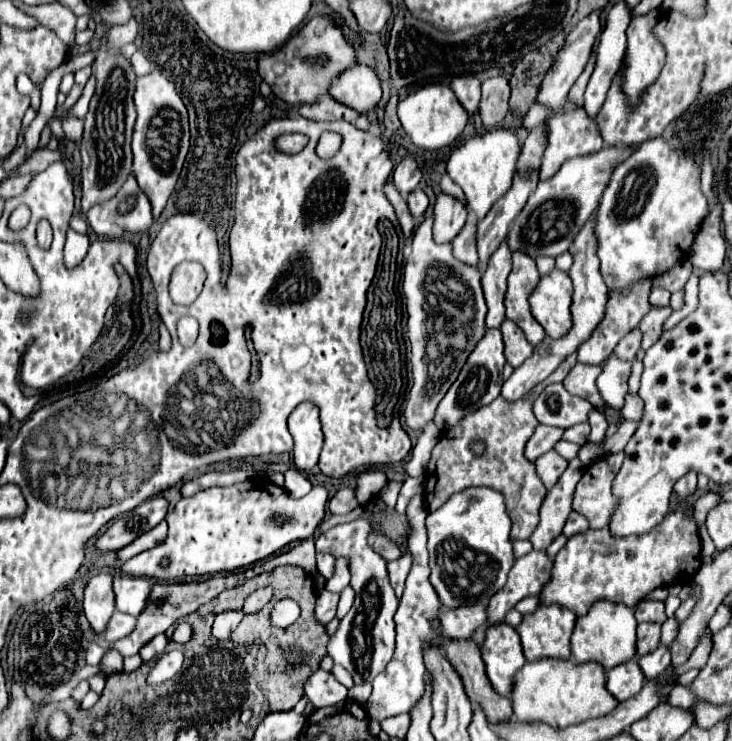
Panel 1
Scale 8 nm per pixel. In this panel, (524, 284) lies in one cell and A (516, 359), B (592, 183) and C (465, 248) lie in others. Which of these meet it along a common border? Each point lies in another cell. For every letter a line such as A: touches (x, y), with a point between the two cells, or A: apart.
A: touches (522, 331)
B: touches (525, 253)
C: apart

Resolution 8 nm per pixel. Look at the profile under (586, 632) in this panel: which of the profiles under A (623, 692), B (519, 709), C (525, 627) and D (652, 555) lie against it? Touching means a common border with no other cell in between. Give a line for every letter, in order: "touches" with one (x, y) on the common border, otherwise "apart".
A: touches (621, 663)
B: touches (589, 661)
C: touches (570, 638)
D: touches (610, 601)

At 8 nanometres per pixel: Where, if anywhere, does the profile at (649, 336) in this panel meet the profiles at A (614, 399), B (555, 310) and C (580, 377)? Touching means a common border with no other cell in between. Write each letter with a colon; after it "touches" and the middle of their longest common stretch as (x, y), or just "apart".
A: apart
B: apart
C: apart

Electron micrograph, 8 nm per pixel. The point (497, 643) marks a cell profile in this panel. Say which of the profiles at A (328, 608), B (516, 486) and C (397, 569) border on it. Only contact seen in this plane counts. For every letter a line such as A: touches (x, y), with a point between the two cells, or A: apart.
A: apart
B: apart
C: apart

